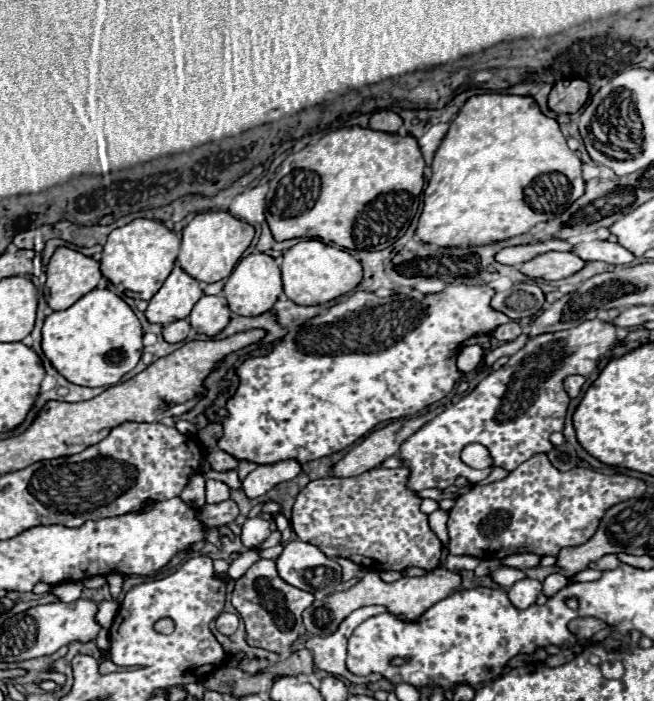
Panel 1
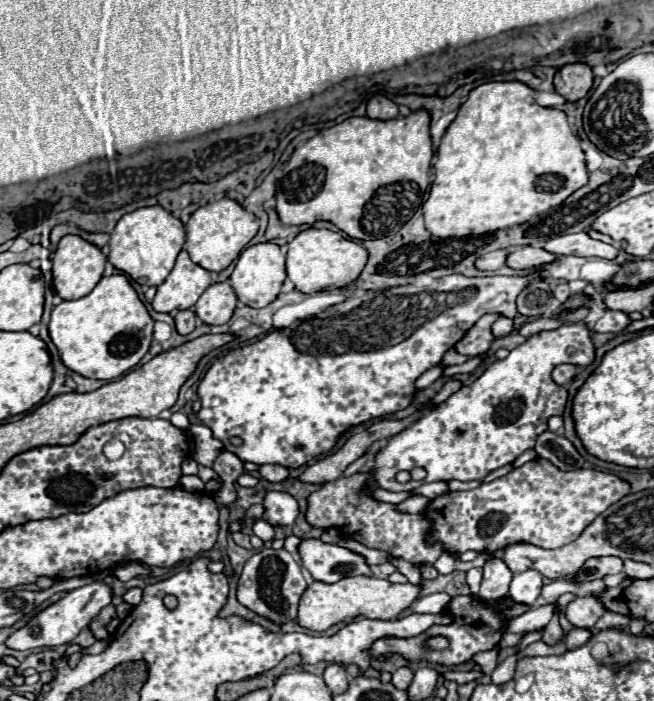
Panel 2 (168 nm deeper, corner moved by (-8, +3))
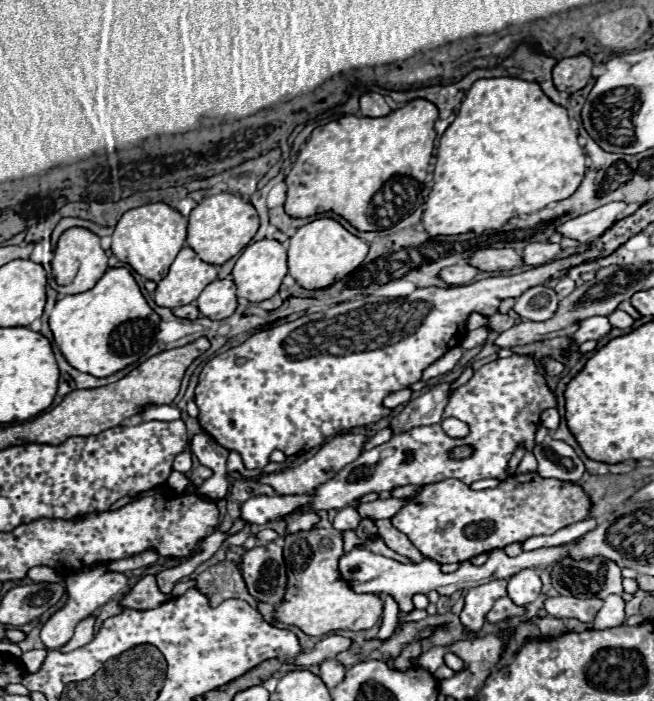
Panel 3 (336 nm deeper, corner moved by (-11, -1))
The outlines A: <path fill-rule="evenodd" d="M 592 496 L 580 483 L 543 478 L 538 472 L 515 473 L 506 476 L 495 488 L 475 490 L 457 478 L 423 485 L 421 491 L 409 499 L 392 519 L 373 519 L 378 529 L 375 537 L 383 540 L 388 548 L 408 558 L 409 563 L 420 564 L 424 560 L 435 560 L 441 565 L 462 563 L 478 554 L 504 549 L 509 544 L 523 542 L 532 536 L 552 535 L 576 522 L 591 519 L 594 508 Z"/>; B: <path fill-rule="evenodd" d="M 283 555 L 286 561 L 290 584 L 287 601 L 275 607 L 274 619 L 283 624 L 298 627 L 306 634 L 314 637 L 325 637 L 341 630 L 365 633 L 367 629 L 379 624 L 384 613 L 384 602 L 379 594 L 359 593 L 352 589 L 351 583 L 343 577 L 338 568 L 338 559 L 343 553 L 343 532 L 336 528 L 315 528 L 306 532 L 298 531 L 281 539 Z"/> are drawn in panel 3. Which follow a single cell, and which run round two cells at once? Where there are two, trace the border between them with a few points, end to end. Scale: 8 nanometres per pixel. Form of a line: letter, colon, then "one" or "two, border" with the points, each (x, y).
A: two, border (391, 519), (390, 521), (427, 558)
B: one

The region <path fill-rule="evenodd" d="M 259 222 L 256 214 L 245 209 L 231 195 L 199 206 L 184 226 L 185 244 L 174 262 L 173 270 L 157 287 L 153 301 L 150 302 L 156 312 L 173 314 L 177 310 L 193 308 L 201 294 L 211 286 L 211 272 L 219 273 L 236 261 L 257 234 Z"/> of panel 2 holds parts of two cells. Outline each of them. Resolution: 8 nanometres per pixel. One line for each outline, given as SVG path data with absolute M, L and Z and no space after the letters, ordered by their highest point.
M231 195L214 202L199 206L191 214L189 222L184 226L186 239L183 249L189 253L191 261L209 272L221 272L239 257L241 251L250 245L250 240L259 230L260 220L256 214L245 209Z
M181 249L173 270L157 287L153 301L156 312L175 313L193 308L201 294L212 284L211 272L191 261L189 253Z

